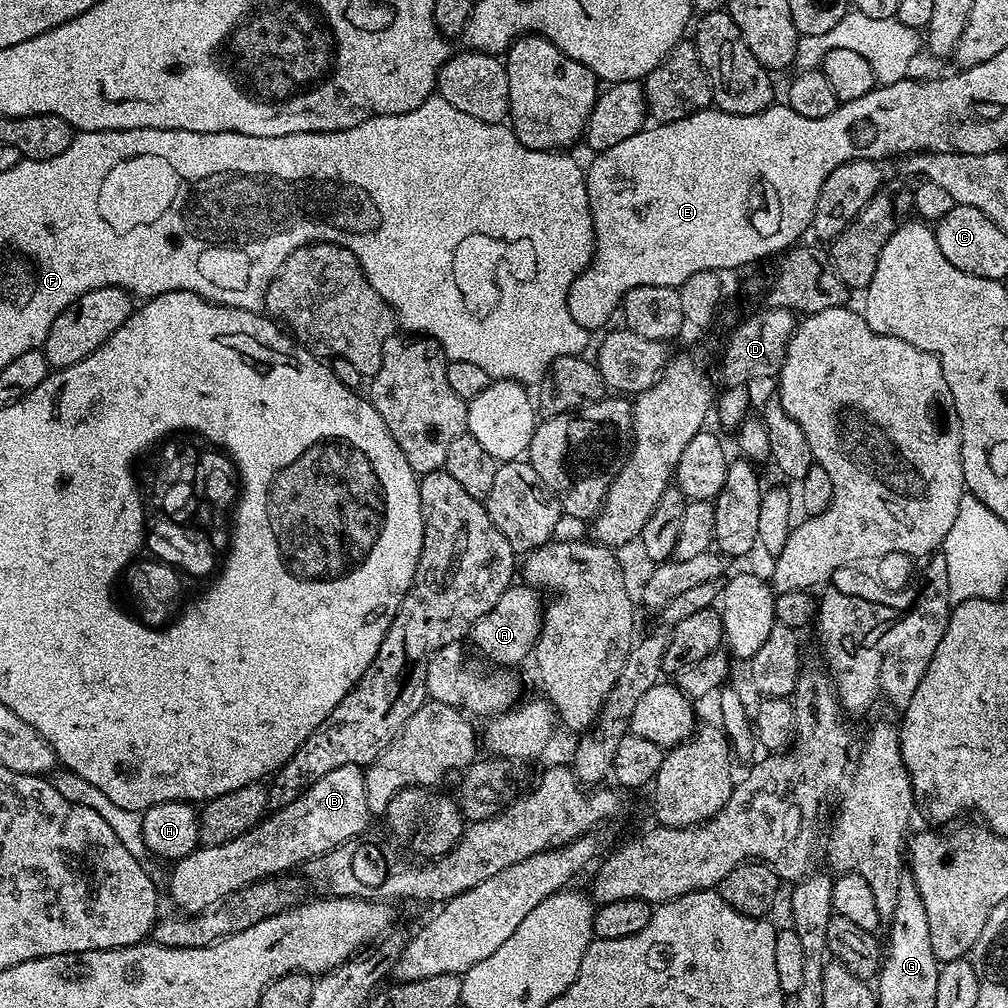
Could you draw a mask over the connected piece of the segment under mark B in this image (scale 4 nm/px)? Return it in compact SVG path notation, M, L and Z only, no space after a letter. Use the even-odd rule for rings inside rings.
M358 764L338 766L326 778L318 778L294 802L275 809L246 834L222 846L200 846L188 856L175 861L176 868L166 880L179 911L184 914L204 912L232 892L275 877L287 868L299 869L308 860L334 850L348 839L360 838L368 828L370 813L366 806L364 768Z

